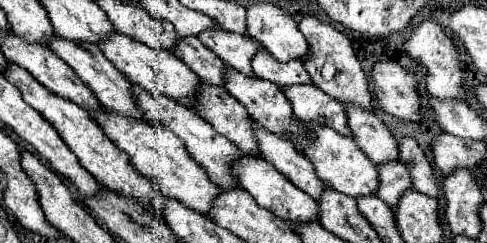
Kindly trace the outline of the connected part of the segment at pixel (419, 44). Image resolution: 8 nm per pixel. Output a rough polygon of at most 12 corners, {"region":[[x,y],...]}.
{"region":[[432,21],[402,53],[422,67],[434,97],[464,99],[464,69],[452,39]]}

